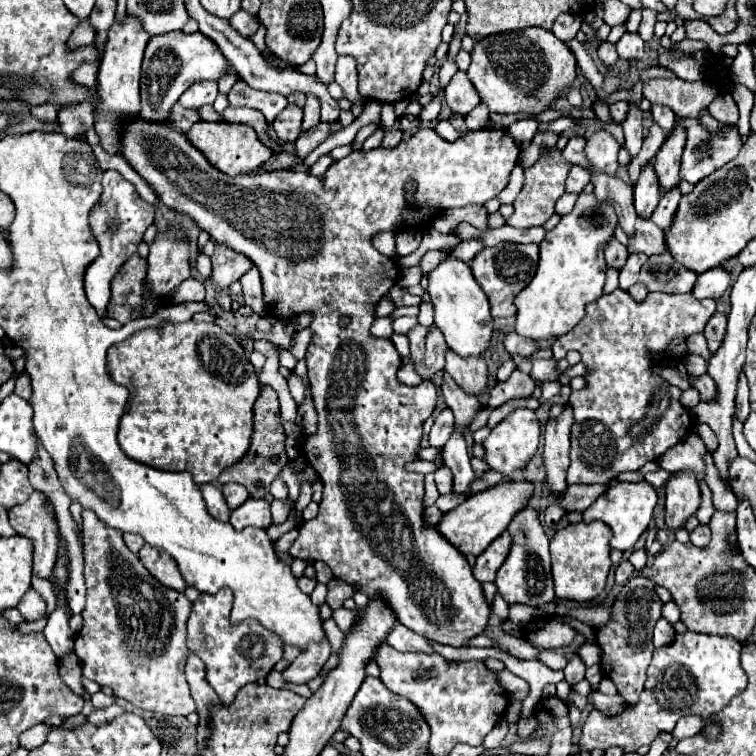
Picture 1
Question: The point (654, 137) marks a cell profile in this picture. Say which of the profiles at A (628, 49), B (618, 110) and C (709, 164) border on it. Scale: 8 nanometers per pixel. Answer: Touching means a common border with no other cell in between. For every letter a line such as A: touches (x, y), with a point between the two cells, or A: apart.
A: apart
B: apart
C: apart

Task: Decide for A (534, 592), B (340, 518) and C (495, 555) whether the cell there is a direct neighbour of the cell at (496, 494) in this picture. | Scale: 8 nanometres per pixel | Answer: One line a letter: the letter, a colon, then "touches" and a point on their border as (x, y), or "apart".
A: touches (513, 516)
B: touches (448, 541)
C: touches (491, 542)

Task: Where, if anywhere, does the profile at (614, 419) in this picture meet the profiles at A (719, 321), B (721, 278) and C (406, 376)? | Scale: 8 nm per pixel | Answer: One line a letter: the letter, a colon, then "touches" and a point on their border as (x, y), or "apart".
A: touches (708, 321)
B: touches (703, 298)
C: apart

